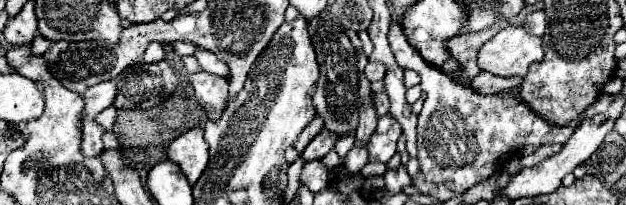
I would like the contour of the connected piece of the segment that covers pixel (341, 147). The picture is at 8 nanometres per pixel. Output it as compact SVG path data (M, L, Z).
M352 131L352 135L348 133L344 139L338 139L334 149L336 149L336 153L338 153L338 155L344 159L344 157L346 157L346 153L348 153L352 147L354 147L354 131Z

